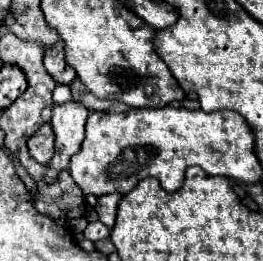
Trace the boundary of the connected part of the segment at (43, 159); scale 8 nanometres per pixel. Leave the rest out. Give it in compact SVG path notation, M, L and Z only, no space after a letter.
M43 124L27 142L27 148L29 148L29 154L41 162L41 164L47 164L51 158L53 158L53 152L55 152L55 134L53 134L53 128L51 124Z

